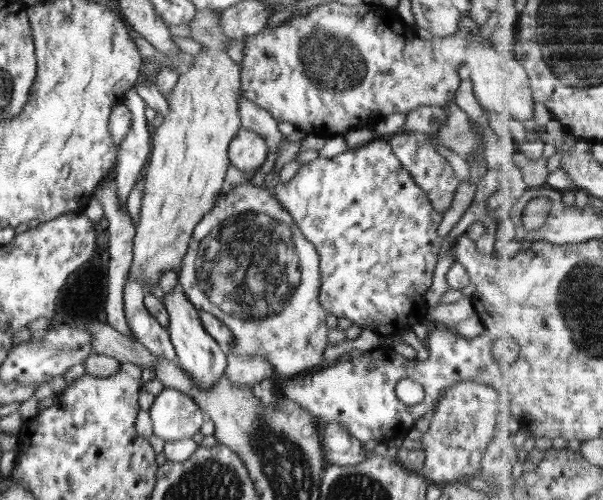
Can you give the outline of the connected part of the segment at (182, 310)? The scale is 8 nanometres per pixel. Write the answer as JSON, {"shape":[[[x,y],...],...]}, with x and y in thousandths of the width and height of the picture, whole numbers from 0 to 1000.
{"shape":[[[292,572],[289,584],[272,592],[270,612],[280,630],[279,666],[285,688],[292,702],[292,726],[312,742],[312,750],[318,750],[322,766],[325,766],[333,780],[350,780],[355,770],[362,768],[362,758],[373,748],[376,730],[376,706],[370,696],[342,664],[332,638],[328,618],[325,618],[302,586],[295,580],[299,572]]]}

